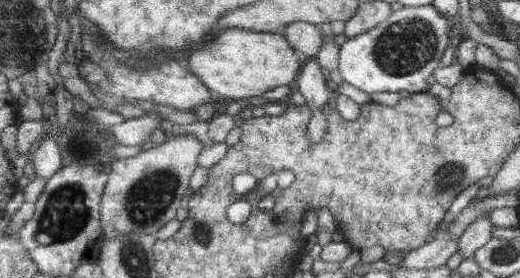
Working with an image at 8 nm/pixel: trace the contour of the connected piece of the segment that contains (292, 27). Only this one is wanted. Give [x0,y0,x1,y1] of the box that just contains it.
[284,22,330,58]

